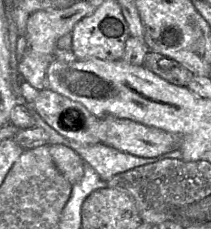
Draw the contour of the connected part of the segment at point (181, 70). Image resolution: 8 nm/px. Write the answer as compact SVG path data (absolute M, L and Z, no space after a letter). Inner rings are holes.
M150 50L145 54L144 65L161 79L179 87L187 87L195 77L184 64Z

